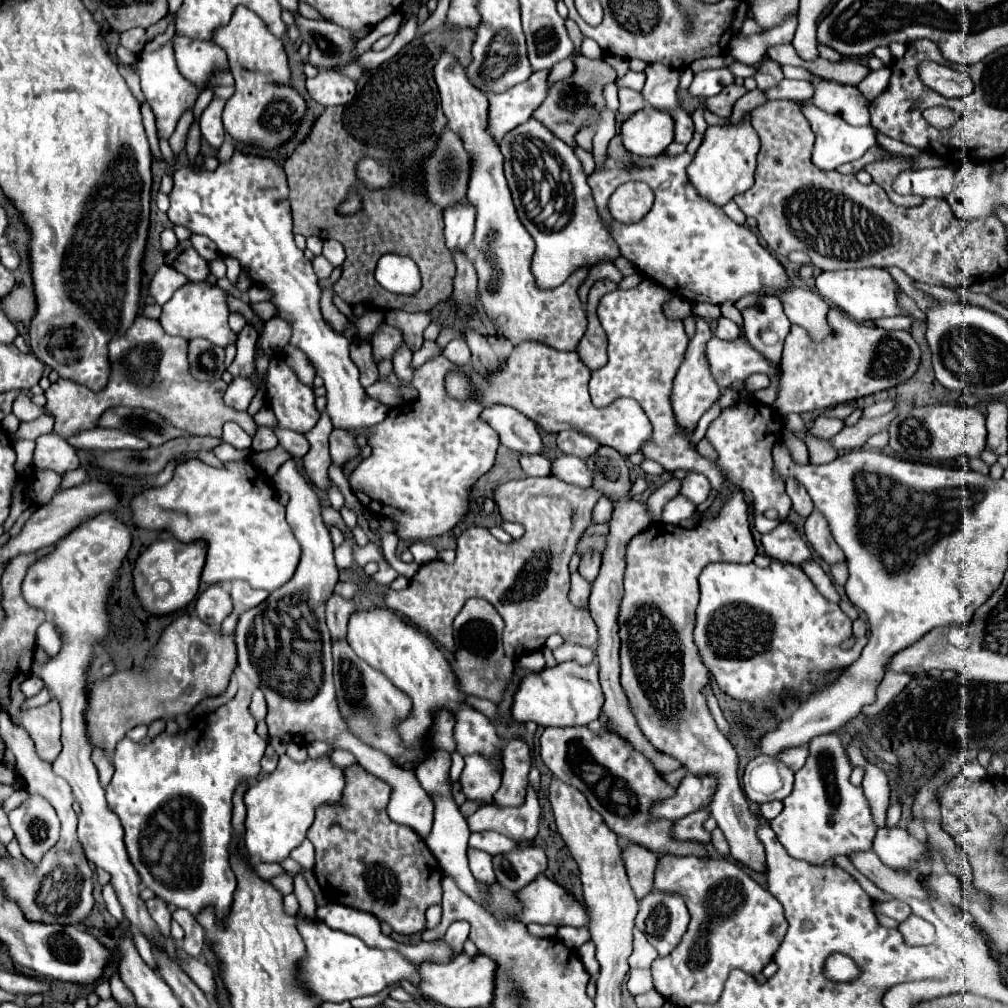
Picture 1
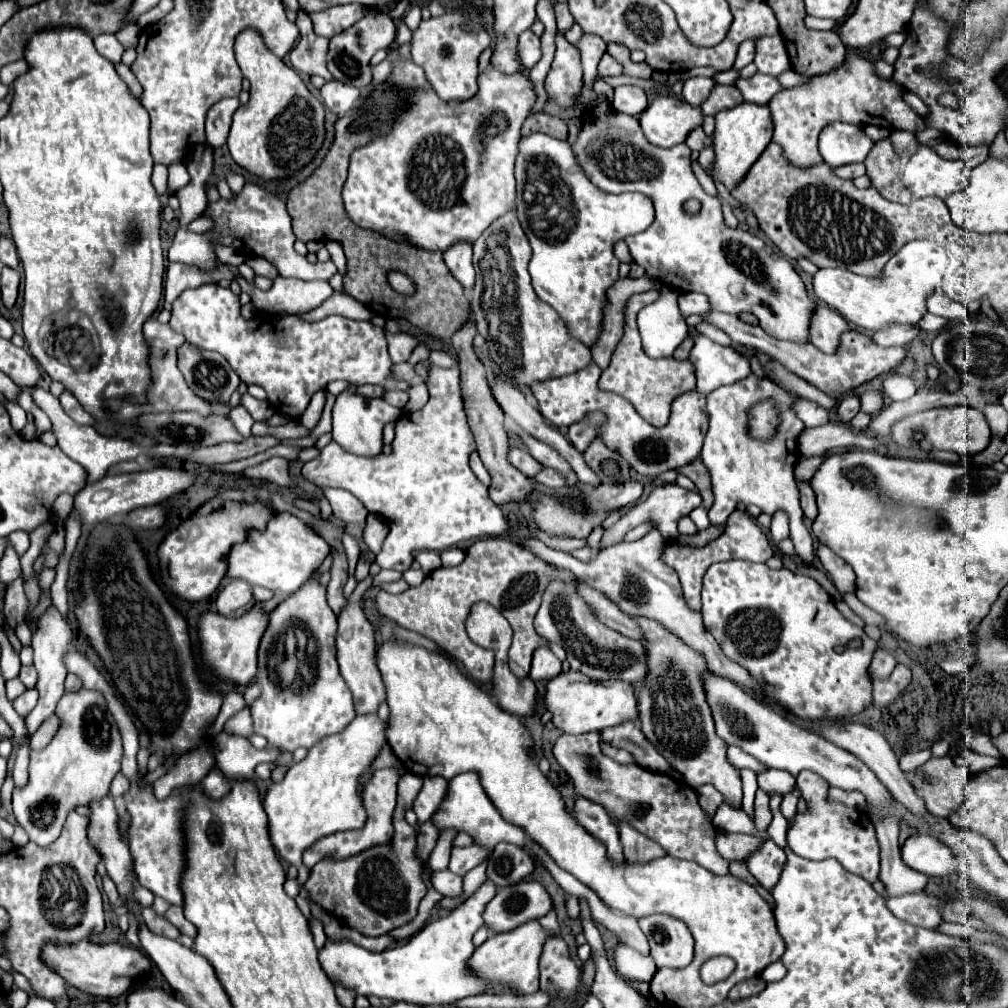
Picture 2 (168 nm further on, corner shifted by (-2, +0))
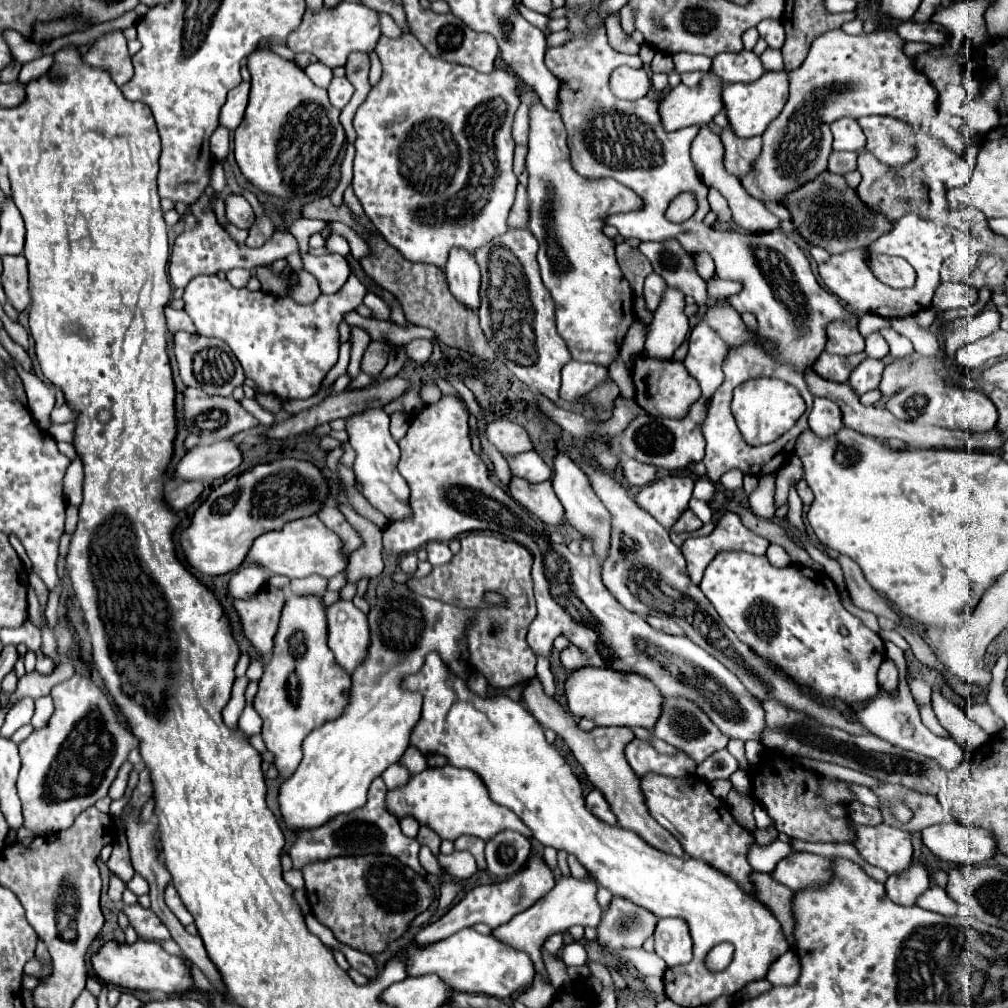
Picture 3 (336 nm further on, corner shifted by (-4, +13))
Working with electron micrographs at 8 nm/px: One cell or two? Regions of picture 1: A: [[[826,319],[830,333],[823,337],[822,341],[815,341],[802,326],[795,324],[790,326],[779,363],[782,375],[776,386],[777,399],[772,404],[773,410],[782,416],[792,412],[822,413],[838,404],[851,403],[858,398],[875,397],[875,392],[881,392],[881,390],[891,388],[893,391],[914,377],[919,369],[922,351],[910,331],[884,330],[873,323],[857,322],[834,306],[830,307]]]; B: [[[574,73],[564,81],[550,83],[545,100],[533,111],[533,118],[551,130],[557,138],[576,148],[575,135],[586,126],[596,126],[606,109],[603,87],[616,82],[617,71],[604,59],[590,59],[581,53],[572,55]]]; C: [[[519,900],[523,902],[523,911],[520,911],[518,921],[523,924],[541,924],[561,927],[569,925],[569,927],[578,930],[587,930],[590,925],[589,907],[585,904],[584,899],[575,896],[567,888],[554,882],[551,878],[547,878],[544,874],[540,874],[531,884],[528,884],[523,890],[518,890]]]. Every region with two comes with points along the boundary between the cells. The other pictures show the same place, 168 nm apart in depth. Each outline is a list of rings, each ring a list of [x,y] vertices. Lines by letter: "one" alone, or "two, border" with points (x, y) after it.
A: one
B: one
C: one

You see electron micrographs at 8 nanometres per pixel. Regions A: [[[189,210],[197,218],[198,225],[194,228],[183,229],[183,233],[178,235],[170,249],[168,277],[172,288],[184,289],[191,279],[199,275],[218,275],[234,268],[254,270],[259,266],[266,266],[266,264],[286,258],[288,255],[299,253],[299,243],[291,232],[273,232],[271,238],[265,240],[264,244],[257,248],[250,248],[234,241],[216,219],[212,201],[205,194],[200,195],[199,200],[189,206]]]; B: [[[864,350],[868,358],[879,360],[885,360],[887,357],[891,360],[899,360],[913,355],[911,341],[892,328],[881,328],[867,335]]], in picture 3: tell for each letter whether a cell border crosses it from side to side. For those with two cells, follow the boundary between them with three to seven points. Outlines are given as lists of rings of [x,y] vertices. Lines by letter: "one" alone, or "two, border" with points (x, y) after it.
A: one
B: two, border (878, 331), (889, 347), (888, 356)

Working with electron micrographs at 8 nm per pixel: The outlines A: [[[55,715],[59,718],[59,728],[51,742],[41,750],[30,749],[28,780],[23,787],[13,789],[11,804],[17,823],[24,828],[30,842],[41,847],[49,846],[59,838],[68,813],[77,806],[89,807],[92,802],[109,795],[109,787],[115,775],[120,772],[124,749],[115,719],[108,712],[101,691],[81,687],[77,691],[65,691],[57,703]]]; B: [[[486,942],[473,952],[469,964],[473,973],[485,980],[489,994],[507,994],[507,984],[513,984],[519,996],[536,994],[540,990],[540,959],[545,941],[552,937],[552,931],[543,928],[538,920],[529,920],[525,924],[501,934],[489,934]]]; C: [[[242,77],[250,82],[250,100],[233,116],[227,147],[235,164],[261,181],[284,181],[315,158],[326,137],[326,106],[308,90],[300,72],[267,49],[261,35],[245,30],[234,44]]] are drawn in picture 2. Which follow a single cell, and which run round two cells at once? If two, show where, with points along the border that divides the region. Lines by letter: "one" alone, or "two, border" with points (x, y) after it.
A: one
B: one
C: one

